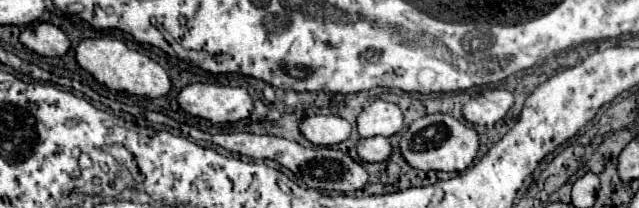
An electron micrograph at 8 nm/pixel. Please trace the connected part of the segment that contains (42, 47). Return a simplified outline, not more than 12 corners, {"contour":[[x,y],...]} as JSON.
{"contour":[[32,23],[20,43],[44,57],[64,55],[68,37],[50,23]]}

